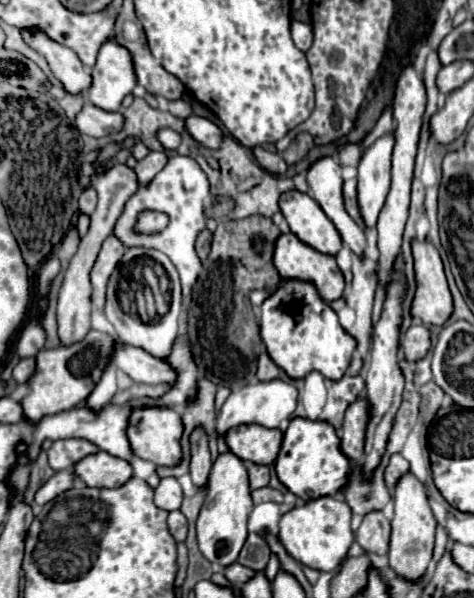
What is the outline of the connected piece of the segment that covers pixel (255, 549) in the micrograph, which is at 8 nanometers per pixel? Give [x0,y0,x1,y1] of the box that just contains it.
[238,534,270,570]

